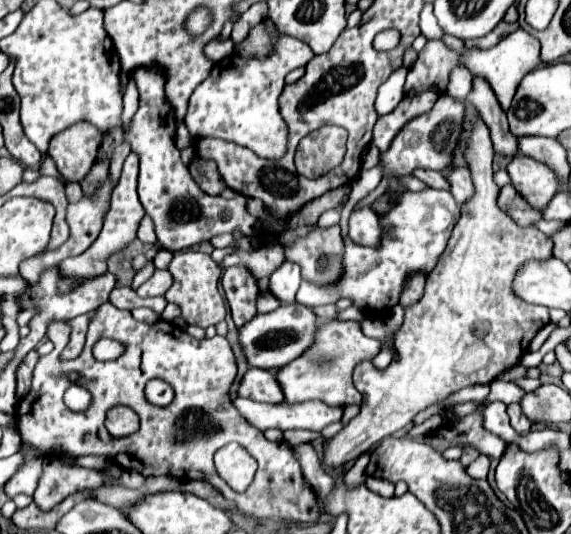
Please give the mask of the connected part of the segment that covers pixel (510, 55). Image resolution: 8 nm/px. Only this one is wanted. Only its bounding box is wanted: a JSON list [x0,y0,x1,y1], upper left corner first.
[441,30,541,110]

